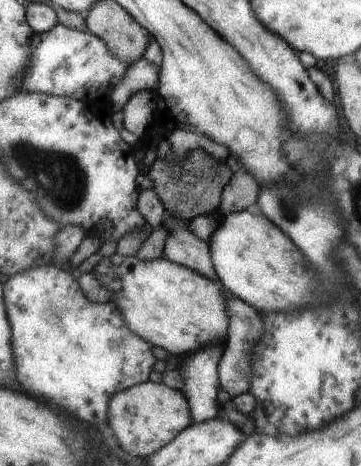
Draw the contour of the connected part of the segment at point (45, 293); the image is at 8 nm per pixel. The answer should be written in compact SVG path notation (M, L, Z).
M58 264L50 266L40 266L36 270L28 270L28 272L20 272L18 276L9 278L5 281L5 296L10 320L14 328L13 349L16 354L16 366L18 366L18 378L28 386L34 388L34 392L42 392L42 396L46 396L45 400L58 404L60 408L75 414L81 421L91 422L100 428L109 428L110 426L110 400L116 392L122 392L125 388L133 387L142 381L148 381L148 374L152 372L152 364L154 364L154 356L150 352L150 343L142 340L142 337L136 336L134 332L130 332L130 328L126 328L126 320L122 318L122 310L116 304L116 300L110 302L94 302L86 296L81 279L76 279L68 270L64 270L64 266Z

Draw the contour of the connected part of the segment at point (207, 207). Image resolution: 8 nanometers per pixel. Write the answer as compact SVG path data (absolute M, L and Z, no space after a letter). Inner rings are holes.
M194 150L186 158L180 158L180 160L157 158L148 174L153 182L153 189L162 200L165 214L174 216L183 223L187 223L198 214L215 216L218 204L220 204L222 190L232 178L232 175L233 173L226 162L212 158L204 150Z

